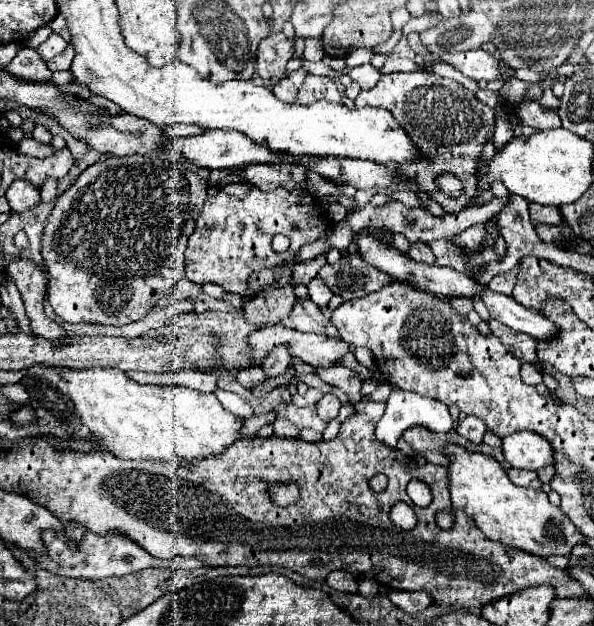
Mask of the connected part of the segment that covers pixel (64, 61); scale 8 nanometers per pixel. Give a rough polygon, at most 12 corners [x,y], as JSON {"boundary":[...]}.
{"boundary":[[68,46],[62,54],[48,60],[48,68],[68,70],[74,50]]}

